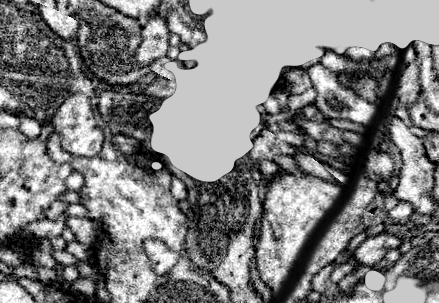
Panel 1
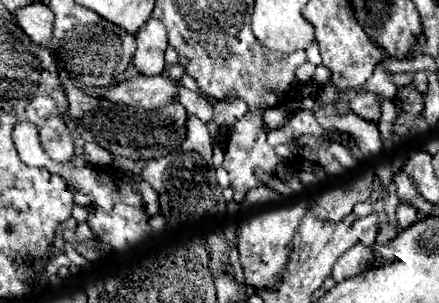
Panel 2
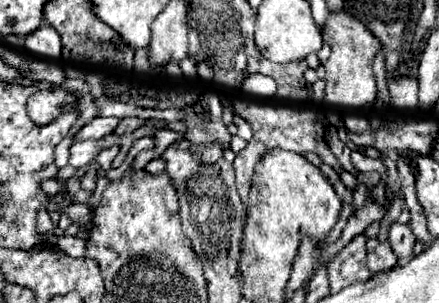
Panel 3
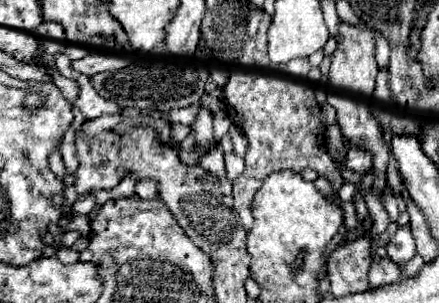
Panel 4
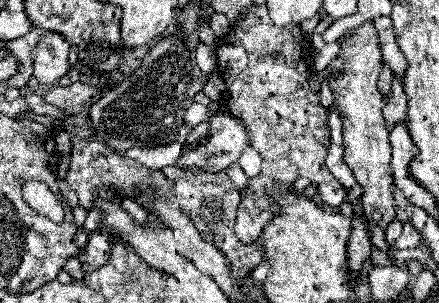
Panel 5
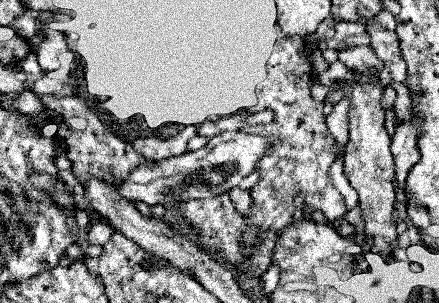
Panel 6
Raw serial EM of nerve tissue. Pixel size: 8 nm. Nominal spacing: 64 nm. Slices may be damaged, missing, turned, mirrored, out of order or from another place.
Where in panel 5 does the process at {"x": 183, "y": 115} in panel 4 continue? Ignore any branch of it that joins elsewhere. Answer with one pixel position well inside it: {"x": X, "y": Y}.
{"x": 197, "y": 114}

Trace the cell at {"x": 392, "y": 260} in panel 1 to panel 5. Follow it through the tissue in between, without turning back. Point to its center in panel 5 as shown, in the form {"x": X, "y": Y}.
{"x": 410, "y": 238}

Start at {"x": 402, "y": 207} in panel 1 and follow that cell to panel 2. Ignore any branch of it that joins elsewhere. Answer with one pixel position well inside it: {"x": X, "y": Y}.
{"x": 407, "y": 216}

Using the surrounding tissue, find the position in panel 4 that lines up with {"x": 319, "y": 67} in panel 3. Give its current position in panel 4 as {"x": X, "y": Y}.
{"x": 322, "y": 66}

